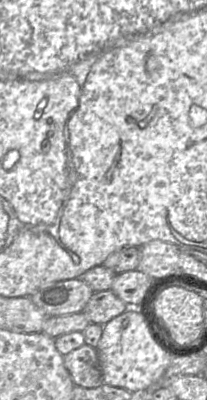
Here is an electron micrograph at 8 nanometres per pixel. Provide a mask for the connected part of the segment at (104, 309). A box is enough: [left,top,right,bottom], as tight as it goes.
[83,291,127,325]

